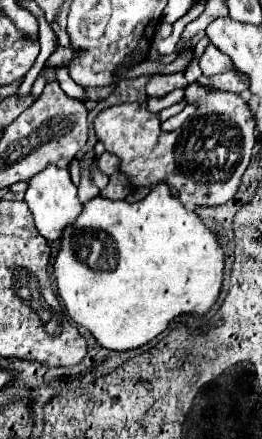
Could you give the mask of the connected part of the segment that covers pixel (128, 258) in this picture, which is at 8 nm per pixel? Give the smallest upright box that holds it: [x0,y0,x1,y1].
[51,183,223,351]

